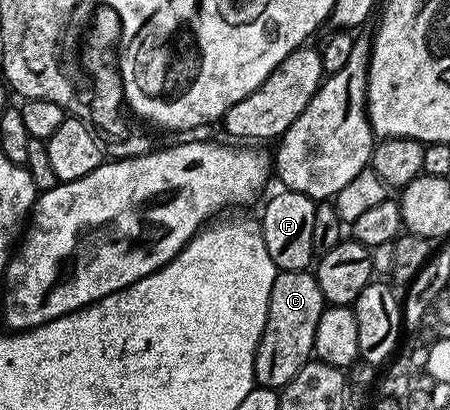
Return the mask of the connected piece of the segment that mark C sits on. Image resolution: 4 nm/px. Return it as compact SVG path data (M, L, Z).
M277 271L274 286L270 286L266 326L254 354L254 374L259 387L285 388L294 374L313 359L314 330L318 330L318 318L322 318L325 307L324 295L311 271Z

